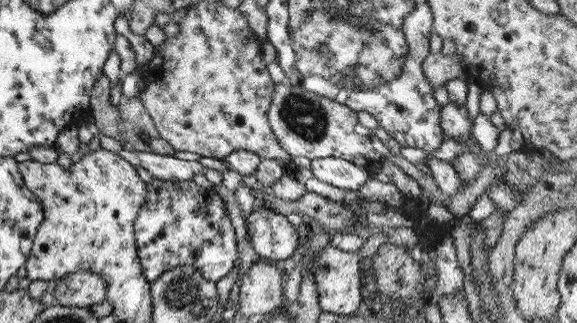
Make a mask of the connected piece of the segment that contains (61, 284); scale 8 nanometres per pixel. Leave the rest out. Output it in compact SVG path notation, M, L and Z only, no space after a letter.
M88 271L65 275L52 286L52 296L60 306L89 307L104 300L105 292L102 278Z

